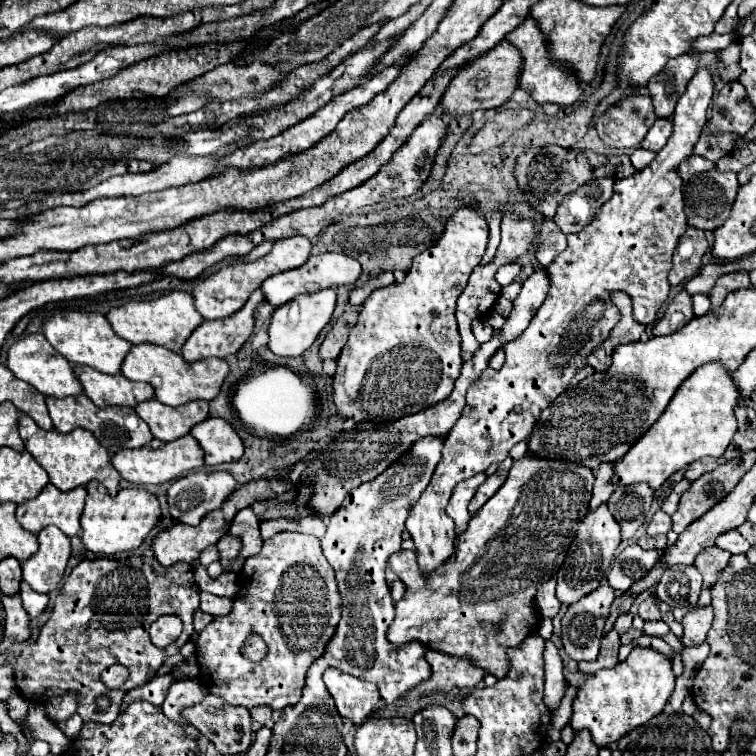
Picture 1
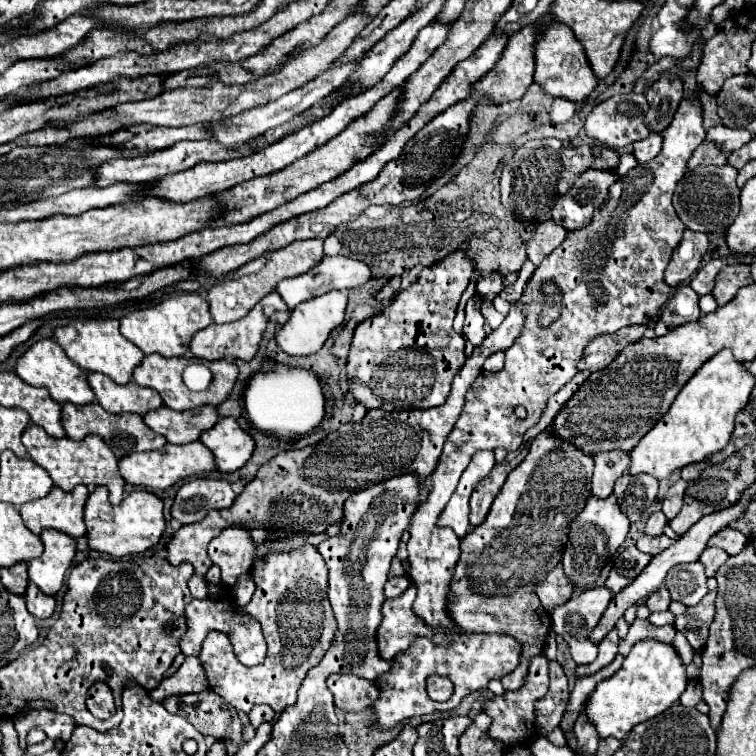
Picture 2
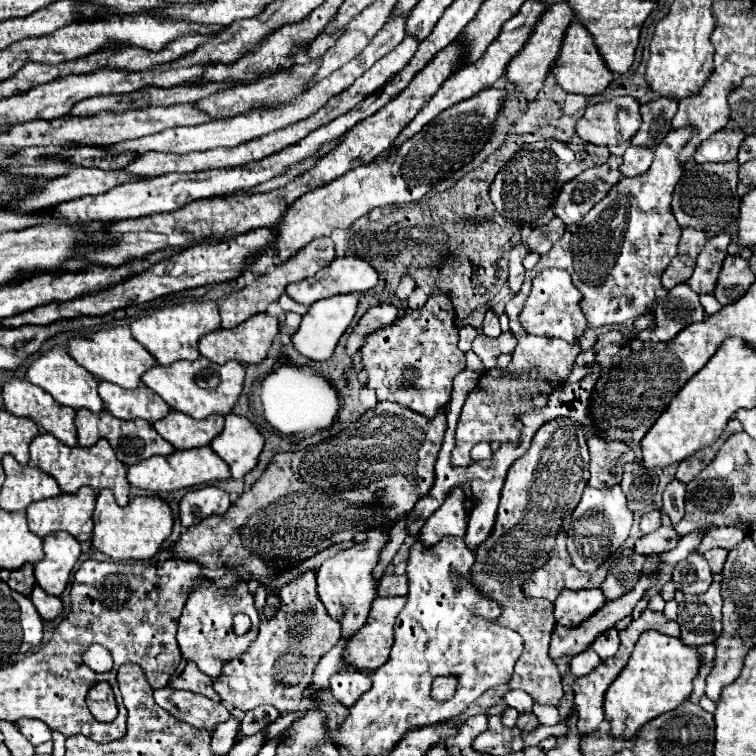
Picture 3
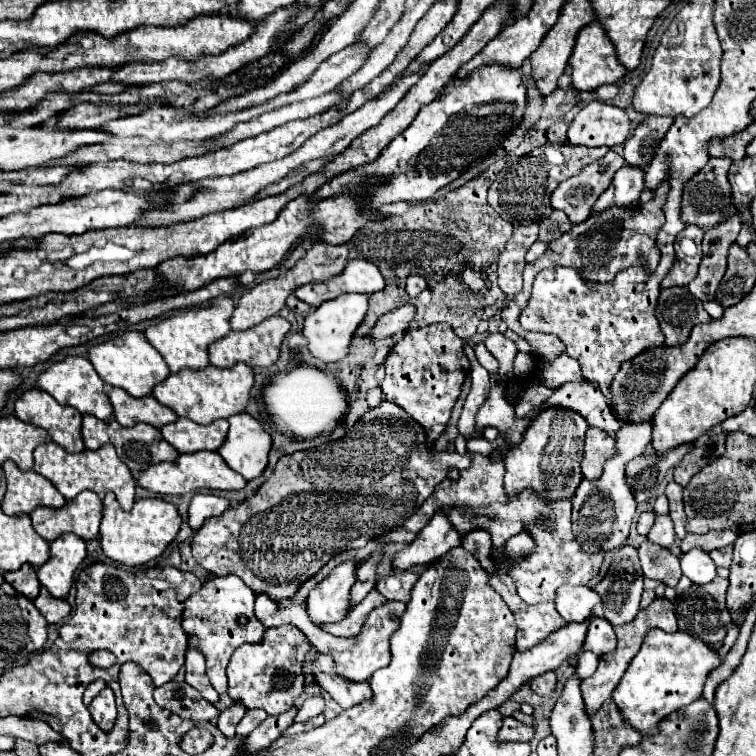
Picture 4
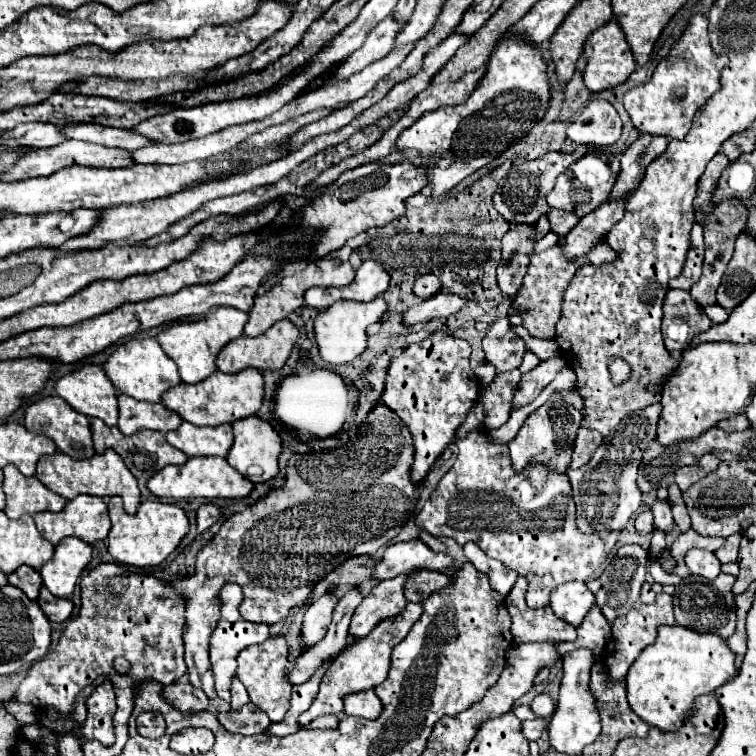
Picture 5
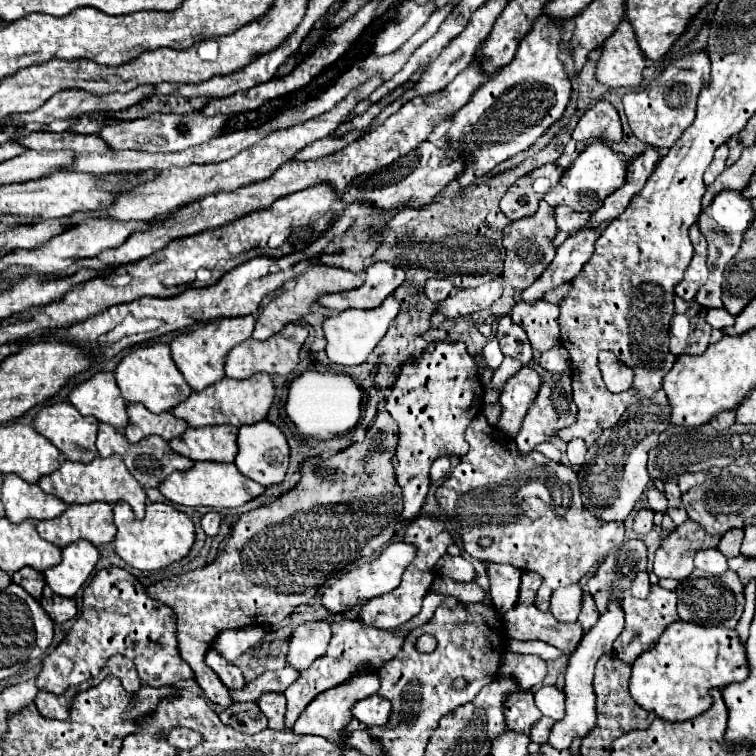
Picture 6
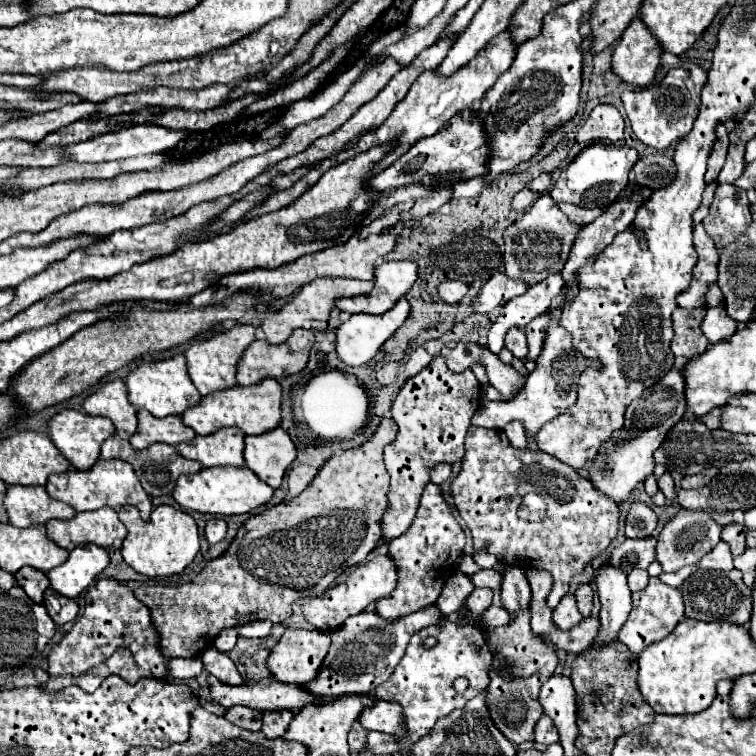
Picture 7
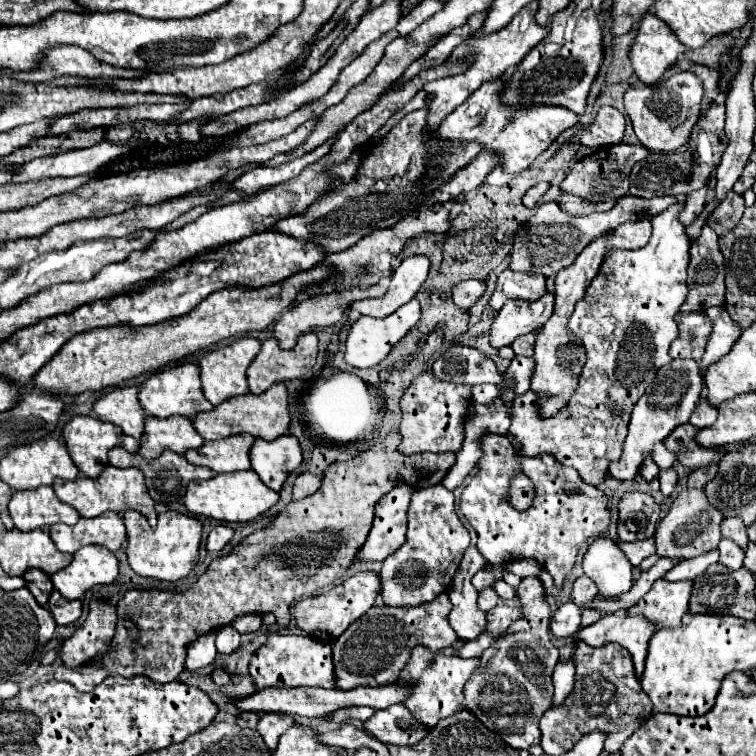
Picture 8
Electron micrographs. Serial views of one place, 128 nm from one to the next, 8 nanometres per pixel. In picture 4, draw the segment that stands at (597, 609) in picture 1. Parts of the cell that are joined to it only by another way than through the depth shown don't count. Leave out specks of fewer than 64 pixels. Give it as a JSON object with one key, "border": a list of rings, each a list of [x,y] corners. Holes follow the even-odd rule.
{"border":[[[564,584],[556,592],[556,610],[566,622],[583,622],[592,614],[600,596],[588,586]],[[582,652],[576,672],[580,672],[582,678],[588,678],[588,676],[592,676],[596,672],[596,668],[598,668],[598,656],[592,654],[592,652]]]}

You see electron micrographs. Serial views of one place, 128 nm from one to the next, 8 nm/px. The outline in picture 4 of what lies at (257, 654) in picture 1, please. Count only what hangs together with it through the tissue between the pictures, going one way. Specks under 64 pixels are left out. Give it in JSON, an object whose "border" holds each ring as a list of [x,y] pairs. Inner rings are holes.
{"border":[[[222,576],[204,582],[200,592],[186,600],[182,628],[188,634],[188,644],[204,652],[208,678],[219,695],[226,694],[228,690],[226,669],[232,652],[246,642],[260,642],[266,630],[254,616],[254,592],[238,576]],[[242,616],[248,616],[246,624],[238,622]]]}

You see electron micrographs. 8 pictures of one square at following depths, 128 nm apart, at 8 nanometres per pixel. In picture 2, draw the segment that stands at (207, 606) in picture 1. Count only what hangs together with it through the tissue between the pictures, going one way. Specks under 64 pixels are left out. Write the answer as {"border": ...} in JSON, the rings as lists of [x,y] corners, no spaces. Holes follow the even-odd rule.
{"border":[[[194,574],[190,580],[188,580],[188,590],[192,594],[192,598],[204,598],[208,596],[208,582],[202,574]]]}

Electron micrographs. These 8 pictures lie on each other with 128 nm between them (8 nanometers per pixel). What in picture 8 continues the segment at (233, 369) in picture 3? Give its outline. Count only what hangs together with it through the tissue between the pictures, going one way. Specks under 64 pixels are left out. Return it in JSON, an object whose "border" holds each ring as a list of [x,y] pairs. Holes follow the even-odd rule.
{"border":[[[272,384],[264,396],[238,396],[236,400],[226,400],[226,404],[216,406],[212,412],[202,412],[194,418],[194,426],[204,440],[222,440],[234,434],[252,434],[262,440],[276,440],[288,434],[290,410],[288,410],[288,390],[284,384]]]}

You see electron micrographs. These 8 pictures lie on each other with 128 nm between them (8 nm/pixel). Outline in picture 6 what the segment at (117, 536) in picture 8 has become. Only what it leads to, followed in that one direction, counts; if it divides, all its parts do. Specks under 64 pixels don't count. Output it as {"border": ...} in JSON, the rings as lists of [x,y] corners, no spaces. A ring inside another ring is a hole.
{"border":[[[106,502],[72,504],[64,514],[52,520],[40,520],[38,534],[58,548],[66,548],[70,542],[82,538],[94,546],[108,544],[116,536],[112,506]]]}

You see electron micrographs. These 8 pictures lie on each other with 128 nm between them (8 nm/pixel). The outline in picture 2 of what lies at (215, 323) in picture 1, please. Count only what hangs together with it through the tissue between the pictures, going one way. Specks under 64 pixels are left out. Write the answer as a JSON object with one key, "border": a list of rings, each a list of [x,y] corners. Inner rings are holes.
{"border":[[[272,292],[268,296],[264,296],[264,300],[260,300],[260,304],[256,304],[252,308],[252,312],[244,318],[244,320],[238,320],[238,322],[232,322],[232,324],[224,324],[224,326],[218,326],[218,324],[212,324],[208,326],[206,330],[200,330],[194,338],[192,338],[192,344],[190,344],[190,352],[196,356],[196,358],[204,358],[204,360],[220,360],[220,358],[226,358],[226,360],[252,360],[258,352],[258,346],[260,346],[260,340],[262,340],[262,334],[266,330],[266,322],[268,318],[264,316],[262,308],[264,308],[264,302],[266,306],[276,306],[276,308],[288,308],[286,302],[280,298],[278,292]]]}

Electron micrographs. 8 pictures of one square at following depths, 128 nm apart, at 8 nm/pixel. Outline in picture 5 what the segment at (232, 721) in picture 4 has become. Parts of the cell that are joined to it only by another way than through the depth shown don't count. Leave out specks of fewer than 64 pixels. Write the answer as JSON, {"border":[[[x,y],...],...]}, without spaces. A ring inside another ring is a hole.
{"border":[[[234,678],[232,680],[232,708],[236,710],[236,708],[242,708],[246,702],[248,702],[250,698],[248,698],[248,692],[246,692],[246,688],[244,688],[244,684],[238,680],[238,678]]]}

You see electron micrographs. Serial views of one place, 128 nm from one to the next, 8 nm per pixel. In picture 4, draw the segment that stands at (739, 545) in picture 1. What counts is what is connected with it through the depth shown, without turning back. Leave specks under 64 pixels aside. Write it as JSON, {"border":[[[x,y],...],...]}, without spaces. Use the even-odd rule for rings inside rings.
{"border":[[[724,530],[724,532],[708,532],[708,534],[686,534],[684,540],[680,542],[680,550],[688,552],[690,548],[704,548],[708,552],[716,548],[724,548],[728,544],[736,542],[736,532]]]}

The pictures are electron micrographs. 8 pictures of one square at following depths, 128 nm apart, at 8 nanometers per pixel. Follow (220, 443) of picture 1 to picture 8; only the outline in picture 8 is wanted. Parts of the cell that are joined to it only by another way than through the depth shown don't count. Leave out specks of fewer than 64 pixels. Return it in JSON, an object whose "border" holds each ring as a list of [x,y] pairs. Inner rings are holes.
{"border":[[[284,434],[274,442],[256,440],[250,452],[250,460],[260,480],[268,488],[280,492],[288,474],[292,474],[302,464],[302,448],[298,438],[292,434]]]}

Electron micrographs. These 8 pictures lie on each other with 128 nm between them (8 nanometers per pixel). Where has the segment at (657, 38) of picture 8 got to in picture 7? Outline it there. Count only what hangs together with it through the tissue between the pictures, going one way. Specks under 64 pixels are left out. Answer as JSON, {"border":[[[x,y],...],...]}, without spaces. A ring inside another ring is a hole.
{"border":[[[636,16],[616,44],[612,72],[618,74],[624,82],[644,88],[654,80],[662,54],[664,50],[656,42],[654,34],[648,30],[642,18]]]}

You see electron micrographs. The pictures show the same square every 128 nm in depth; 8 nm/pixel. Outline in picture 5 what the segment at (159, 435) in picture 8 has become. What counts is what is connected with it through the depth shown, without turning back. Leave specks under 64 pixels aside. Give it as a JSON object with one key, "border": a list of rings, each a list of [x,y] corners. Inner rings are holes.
{"border":[[[124,394],[118,396],[118,400],[120,400],[118,428],[124,436],[132,436],[144,428],[170,432],[182,424],[182,418],[176,416],[174,412],[168,412],[164,404],[148,404],[148,402],[140,402]]]}

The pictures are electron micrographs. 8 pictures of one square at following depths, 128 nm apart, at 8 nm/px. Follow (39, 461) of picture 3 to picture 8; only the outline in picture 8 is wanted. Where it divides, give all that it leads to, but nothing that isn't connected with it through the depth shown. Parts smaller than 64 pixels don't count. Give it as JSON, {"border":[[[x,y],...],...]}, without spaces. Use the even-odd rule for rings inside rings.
{"border":[[[106,466],[104,472],[100,474],[100,478],[92,480],[92,478],[86,478],[86,476],[80,476],[76,480],[62,480],[62,478],[56,478],[54,484],[52,484],[56,496],[62,500],[62,502],[68,502],[70,506],[74,506],[82,518],[96,518],[108,510],[112,512],[126,512],[126,510],[136,510],[136,512],[142,512],[150,526],[154,528],[156,526],[156,510],[154,510],[154,500],[150,498],[148,494],[148,488],[144,484],[144,476],[140,470],[134,470],[134,468],[112,468],[112,466]]]}

